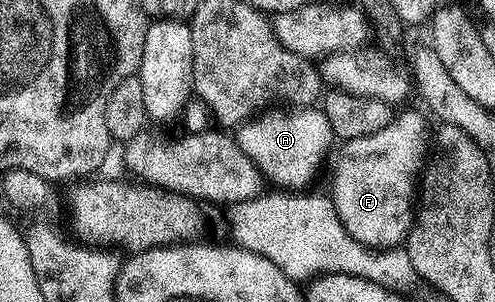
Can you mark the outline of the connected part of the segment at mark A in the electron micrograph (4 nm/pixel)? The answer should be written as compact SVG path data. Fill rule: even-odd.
M316 107L296 108L269 108L260 115L256 115L248 122L244 122L235 134L238 146L255 164L257 164L264 177L271 183L275 182L276 187L285 190L303 190L313 178L315 170L326 156L331 142L335 137L328 117L322 109Z

